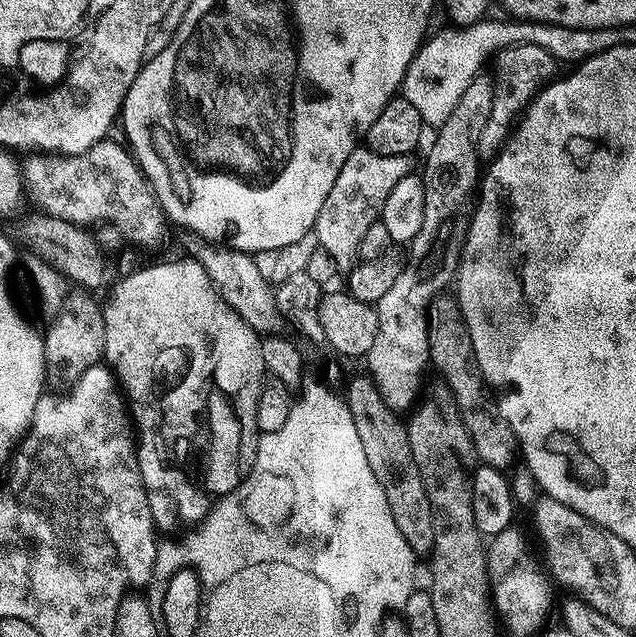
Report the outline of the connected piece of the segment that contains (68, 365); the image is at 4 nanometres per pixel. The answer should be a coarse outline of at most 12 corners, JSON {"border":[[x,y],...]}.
{"border":[[72,289],[43,334],[47,366],[66,380],[104,357],[100,299]]}

